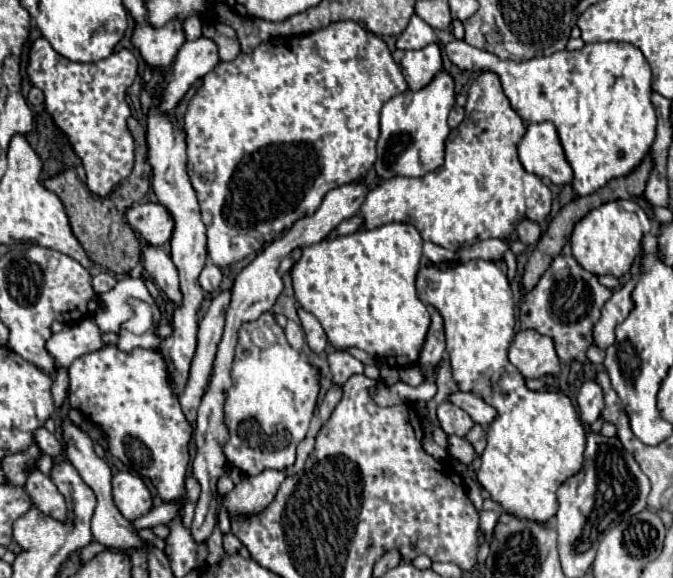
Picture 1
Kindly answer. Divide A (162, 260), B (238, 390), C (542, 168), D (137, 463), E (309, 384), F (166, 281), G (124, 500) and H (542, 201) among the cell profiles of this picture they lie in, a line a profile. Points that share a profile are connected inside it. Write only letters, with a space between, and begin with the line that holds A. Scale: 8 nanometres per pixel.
A F
B E
C
D
G
H

